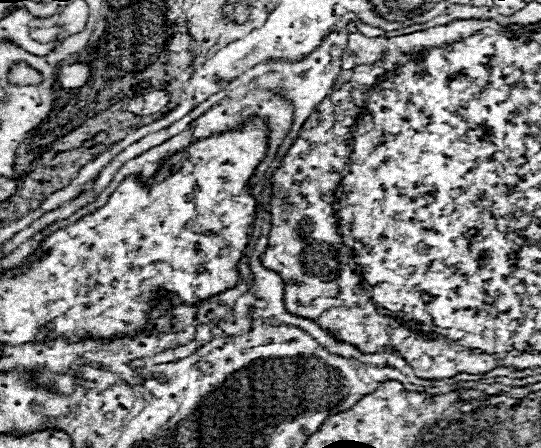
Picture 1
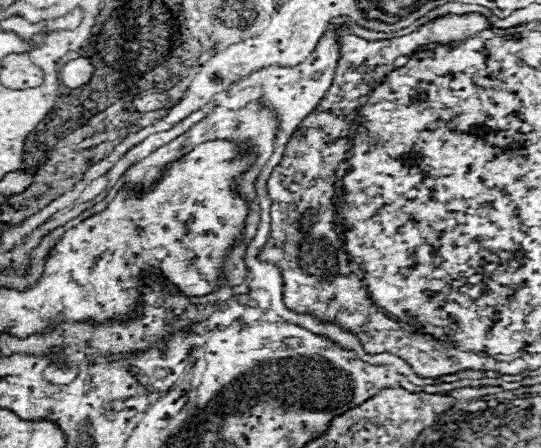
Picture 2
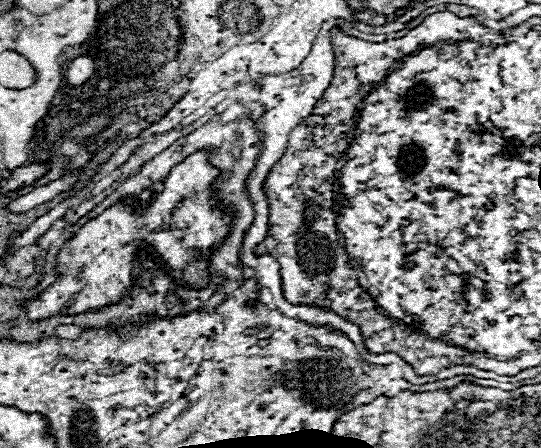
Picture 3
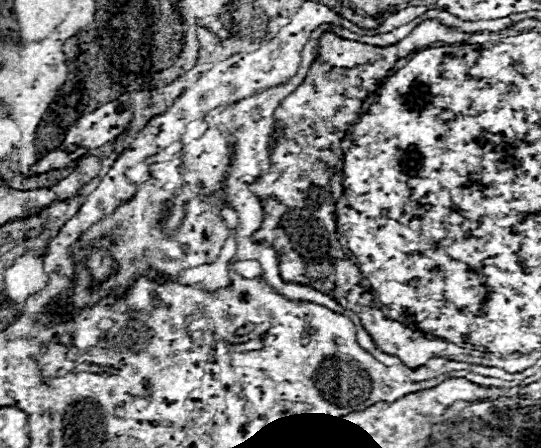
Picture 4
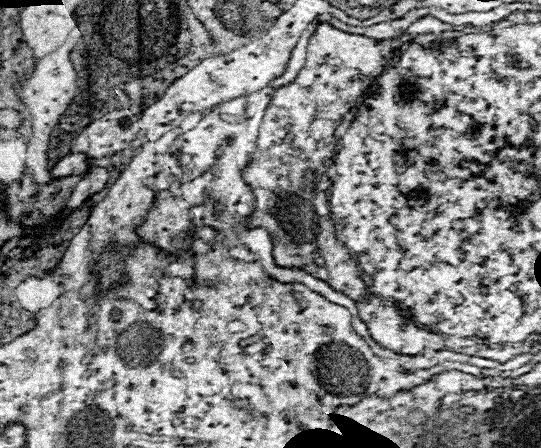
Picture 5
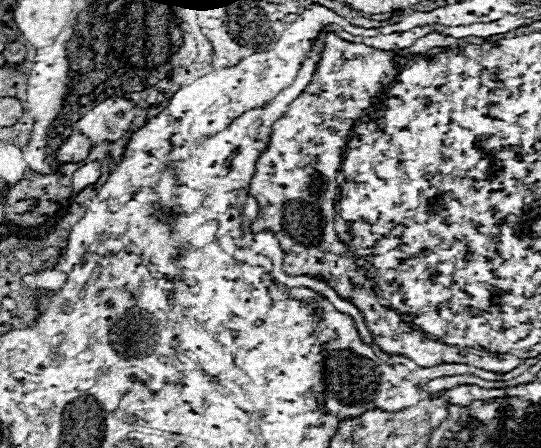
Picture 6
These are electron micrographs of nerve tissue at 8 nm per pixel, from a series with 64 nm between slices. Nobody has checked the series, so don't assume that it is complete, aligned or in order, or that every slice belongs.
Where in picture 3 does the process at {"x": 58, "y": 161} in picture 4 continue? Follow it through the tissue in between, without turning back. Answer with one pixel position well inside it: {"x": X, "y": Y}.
{"x": 22, "y": 177}

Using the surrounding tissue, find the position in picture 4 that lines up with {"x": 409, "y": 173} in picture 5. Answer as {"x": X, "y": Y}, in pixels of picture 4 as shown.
{"x": 415, "y": 183}

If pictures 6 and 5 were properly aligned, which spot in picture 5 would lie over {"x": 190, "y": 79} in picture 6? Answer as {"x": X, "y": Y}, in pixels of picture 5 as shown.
{"x": 184, "y": 69}

